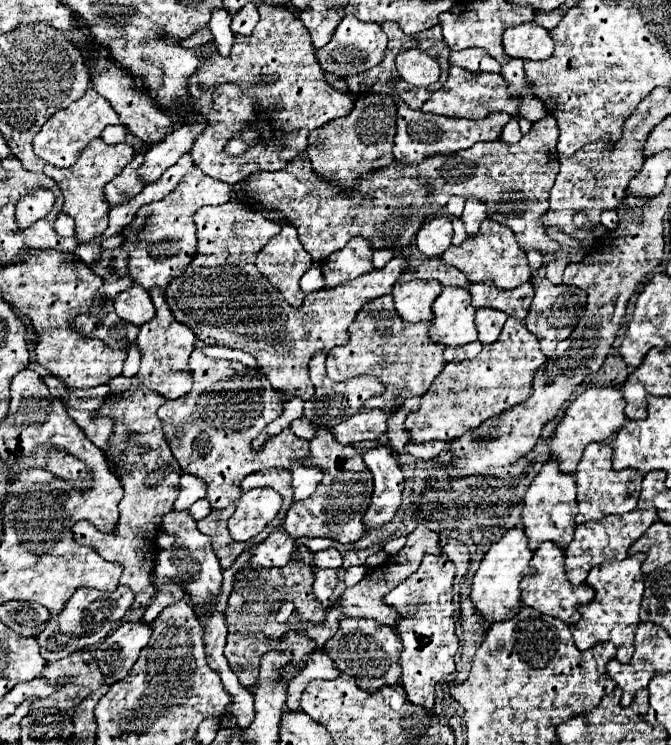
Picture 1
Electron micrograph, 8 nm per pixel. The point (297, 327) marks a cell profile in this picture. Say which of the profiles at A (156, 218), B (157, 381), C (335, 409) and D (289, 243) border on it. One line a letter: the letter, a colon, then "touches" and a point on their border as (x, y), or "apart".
A: touches (208, 205)
B: touches (177, 319)
C: touches (311, 379)
D: touches (268, 279)

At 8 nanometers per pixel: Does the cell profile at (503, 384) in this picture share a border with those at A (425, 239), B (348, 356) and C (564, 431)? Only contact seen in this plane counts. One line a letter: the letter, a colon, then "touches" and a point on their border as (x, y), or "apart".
A: apart
B: touches (433, 381)
C: apart

